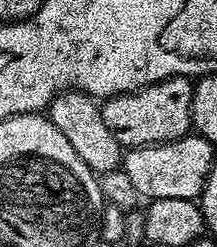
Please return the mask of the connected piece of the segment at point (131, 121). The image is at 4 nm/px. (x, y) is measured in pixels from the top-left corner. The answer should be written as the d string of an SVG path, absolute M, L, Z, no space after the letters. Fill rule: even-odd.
M171 77L129 93L109 97L100 105L106 128L122 147L137 149L143 145L161 145L189 136L192 129L193 78Z

